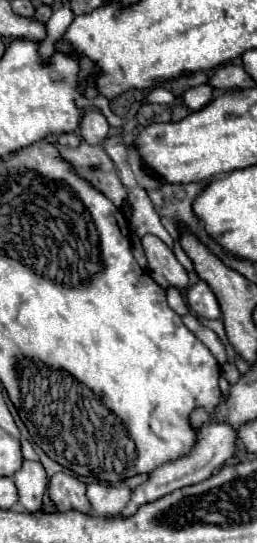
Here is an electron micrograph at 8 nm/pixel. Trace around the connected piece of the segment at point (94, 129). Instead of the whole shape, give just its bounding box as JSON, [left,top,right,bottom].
[79,109,109,145]

